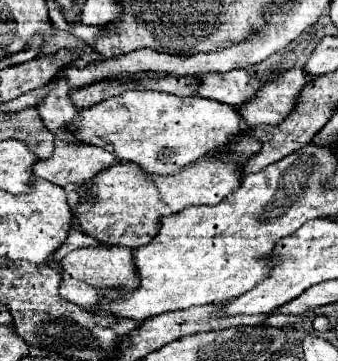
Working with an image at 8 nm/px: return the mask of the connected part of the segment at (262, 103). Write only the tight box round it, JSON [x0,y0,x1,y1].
[238,69,312,125]

